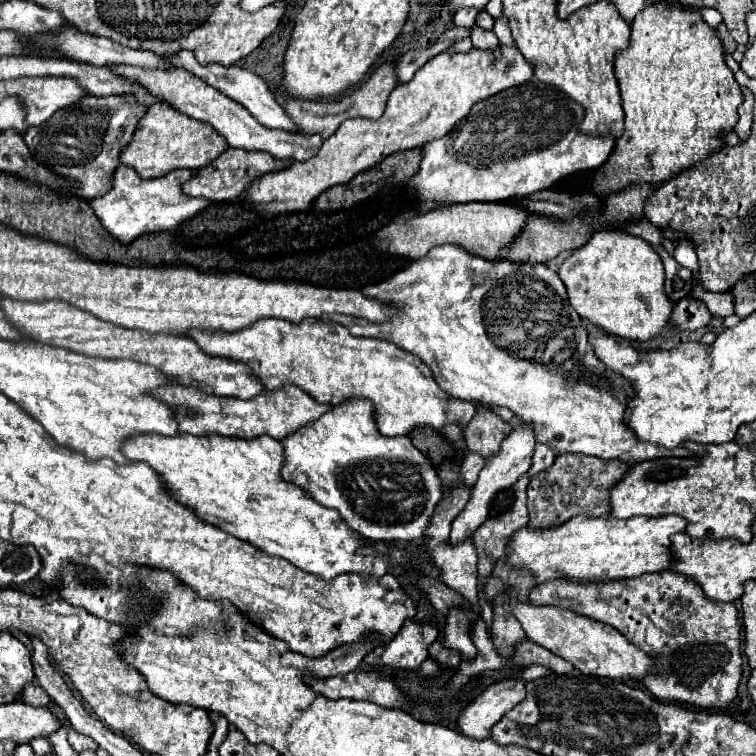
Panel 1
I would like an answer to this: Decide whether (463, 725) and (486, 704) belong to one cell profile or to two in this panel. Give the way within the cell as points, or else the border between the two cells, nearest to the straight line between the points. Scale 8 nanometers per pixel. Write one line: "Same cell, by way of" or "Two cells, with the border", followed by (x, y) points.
Same cell, by way of (470, 726)

